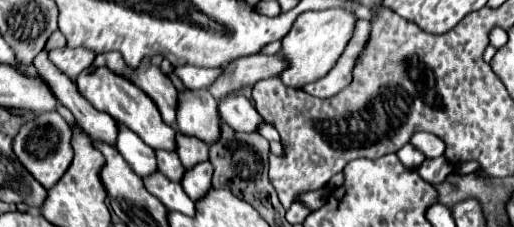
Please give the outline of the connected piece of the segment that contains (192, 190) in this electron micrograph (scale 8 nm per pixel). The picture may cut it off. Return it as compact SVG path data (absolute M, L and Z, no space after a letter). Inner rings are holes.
M209 161L185 171L185 179L181 181L181 185L193 203L197 203L201 195L205 195L205 191L211 189L211 177L213 177L213 165Z

